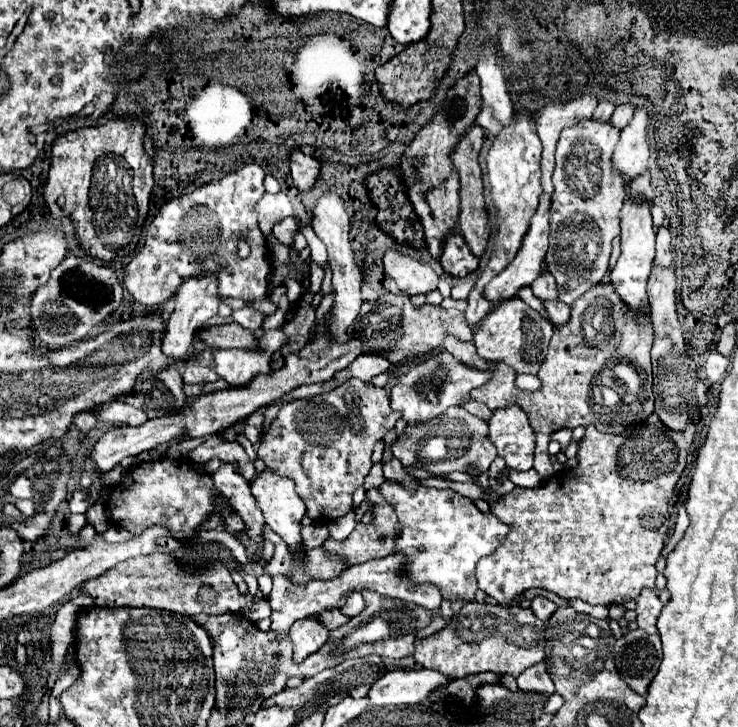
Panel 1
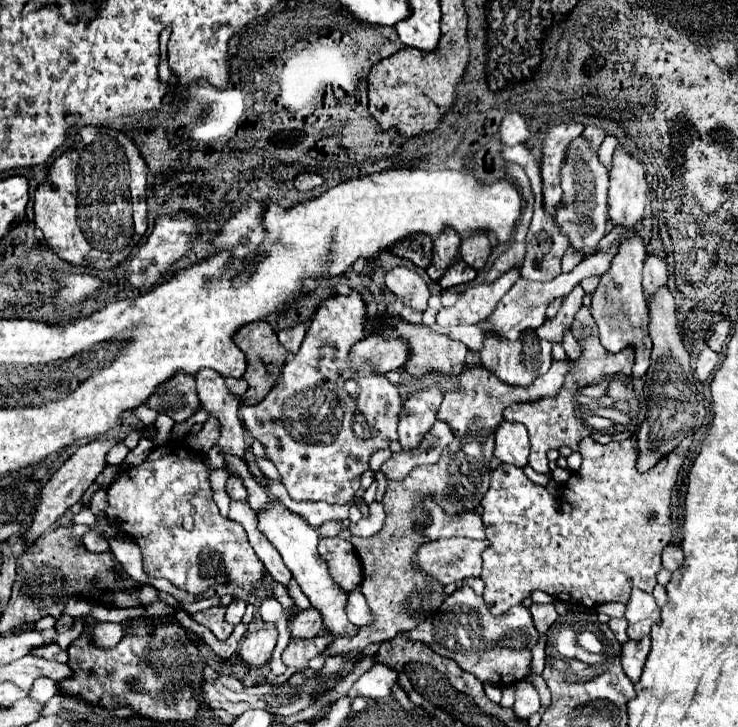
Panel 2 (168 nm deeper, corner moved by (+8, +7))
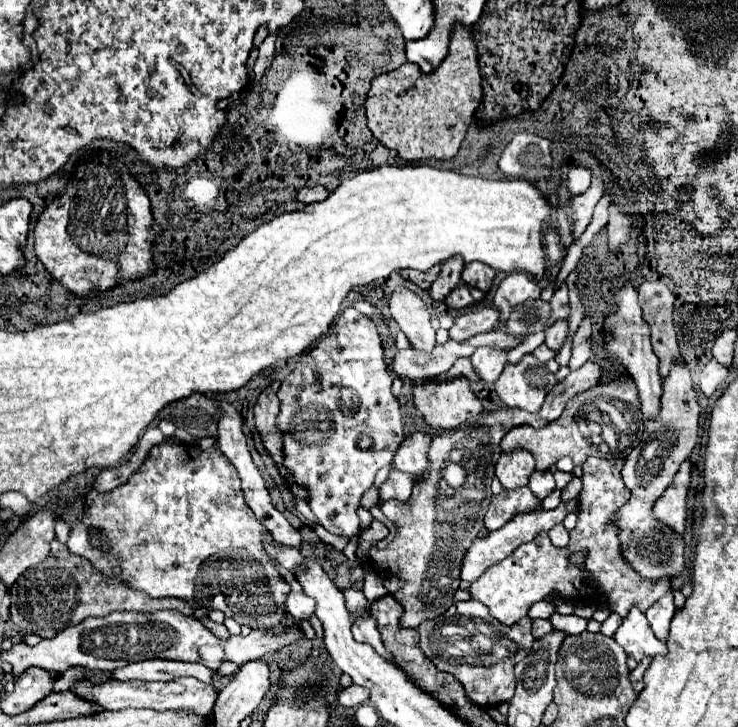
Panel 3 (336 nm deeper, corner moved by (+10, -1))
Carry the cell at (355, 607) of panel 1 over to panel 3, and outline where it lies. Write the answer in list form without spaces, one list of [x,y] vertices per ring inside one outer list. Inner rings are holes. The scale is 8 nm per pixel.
[[[365,617],[365,619],[357,619],[353,623],[353,637],[355,641],[359,643],[367,643],[371,645],[383,659],[387,659],[389,663],[393,663],[393,655],[389,655],[381,643],[381,633],[377,631],[377,623],[371,619],[371,617]]]

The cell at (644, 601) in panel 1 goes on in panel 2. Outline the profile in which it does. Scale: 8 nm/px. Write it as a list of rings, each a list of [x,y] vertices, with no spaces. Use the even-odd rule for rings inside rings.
[[[633,589],[625,611],[625,619],[629,621],[627,635],[631,639],[641,639],[643,635],[649,635],[651,625],[659,621],[659,615],[661,615],[661,609],[655,603],[655,597],[651,593]]]

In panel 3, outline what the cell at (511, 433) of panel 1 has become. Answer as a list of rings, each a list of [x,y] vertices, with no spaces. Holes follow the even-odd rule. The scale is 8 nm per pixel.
[[[515,451],[513,455],[501,455],[501,459],[497,461],[495,475],[499,477],[505,489],[515,489],[525,487],[533,471],[535,471],[533,455],[529,455],[529,451]]]

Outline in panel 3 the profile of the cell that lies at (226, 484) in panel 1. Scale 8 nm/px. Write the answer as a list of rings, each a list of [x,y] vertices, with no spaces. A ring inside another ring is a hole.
[[[273,561],[277,565],[277,569],[285,575],[287,583],[291,585],[291,593],[287,597],[287,611],[297,619],[297,621],[307,621],[311,615],[315,615],[315,601],[311,597],[307,597],[301,589],[301,585],[297,583],[297,579],[293,579],[293,575],[289,571],[285,571],[279,561]]]

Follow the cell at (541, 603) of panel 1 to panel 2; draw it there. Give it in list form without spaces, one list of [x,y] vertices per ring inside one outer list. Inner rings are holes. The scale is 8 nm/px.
[[[533,603],[533,605],[529,607],[529,611],[531,611],[531,615],[533,615],[533,623],[535,623],[535,627],[537,627],[539,633],[545,633],[545,631],[549,629],[549,625],[557,619],[557,613],[555,613],[553,603],[549,603],[549,605]]]

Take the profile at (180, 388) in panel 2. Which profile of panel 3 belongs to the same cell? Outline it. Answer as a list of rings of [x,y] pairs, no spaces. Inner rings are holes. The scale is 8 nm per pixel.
[[[191,395],[189,399],[181,399],[171,403],[159,413],[159,419],[173,421],[175,425],[187,429],[193,437],[213,437],[217,439],[217,403],[205,395]]]

